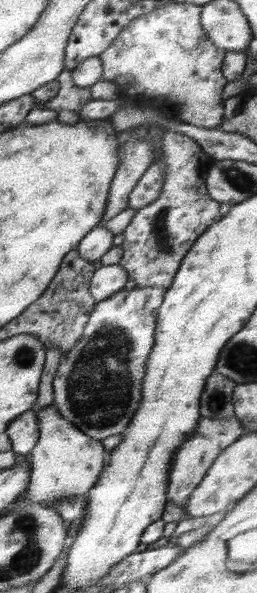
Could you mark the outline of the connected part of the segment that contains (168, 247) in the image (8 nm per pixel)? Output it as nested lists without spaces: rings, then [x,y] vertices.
[[[167,131],[162,138],[162,156],[161,161],[166,161],[167,172],[164,192],[158,200],[154,200],[150,205],[139,209],[136,218],[132,220],[132,225],[123,233],[125,241],[122,244],[125,249],[125,256],[119,263],[126,267],[130,273],[130,280],[134,280],[136,287],[168,287],[171,288],[176,281],[181,267],[187,255],[196,242],[207,233],[210,227],[215,223],[222,221],[224,215],[220,213],[218,201],[215,200],[208,189],[208,177],[211,169],[216,165],[217,159],[211,156],[199,141],[192,136],[180,132]]]

